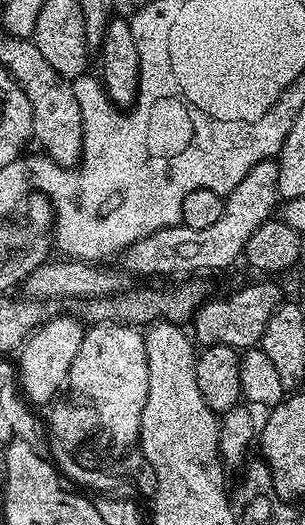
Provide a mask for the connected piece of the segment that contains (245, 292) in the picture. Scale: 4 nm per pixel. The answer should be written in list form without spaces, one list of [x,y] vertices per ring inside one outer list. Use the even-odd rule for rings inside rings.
[[[255,282],[231,296],[202,303],[194,313],[193,329],[196,341],[203,346],[230,345],[238,350],[256,347],[266,332],[267,322],[274,310],[283,302],[280,288],[273,282]]]

